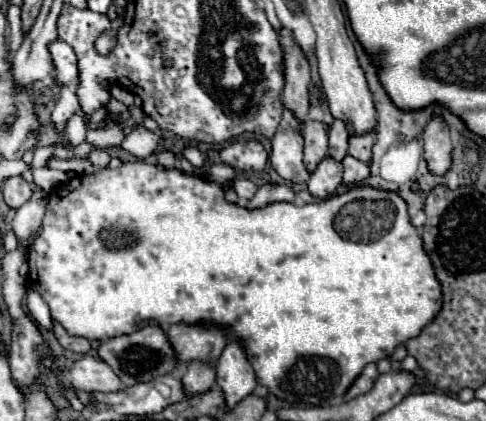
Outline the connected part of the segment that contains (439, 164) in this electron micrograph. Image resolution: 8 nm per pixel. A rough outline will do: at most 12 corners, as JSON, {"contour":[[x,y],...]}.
{"contour":[[440,116],[422,142],[428,170],[444,176],[452,166],[450,130]]}

